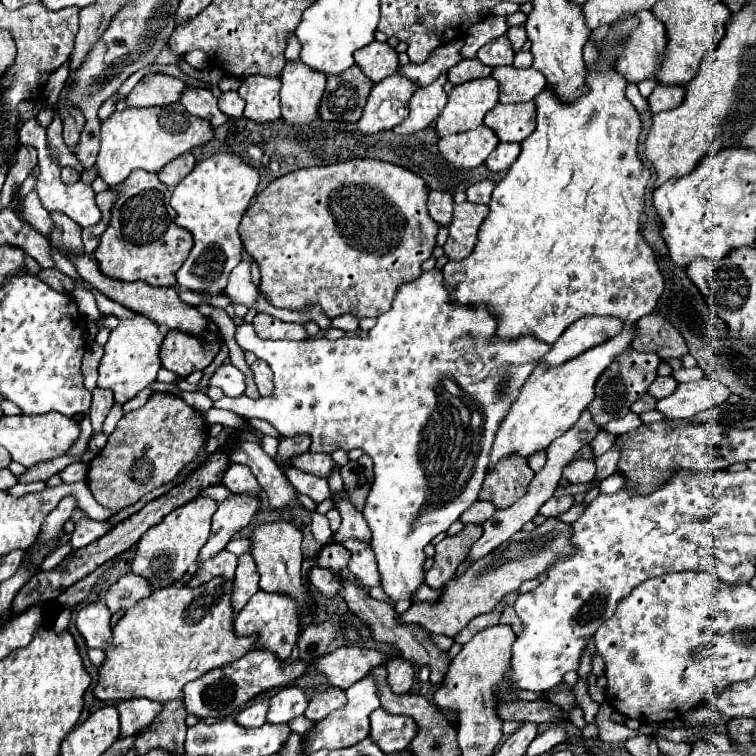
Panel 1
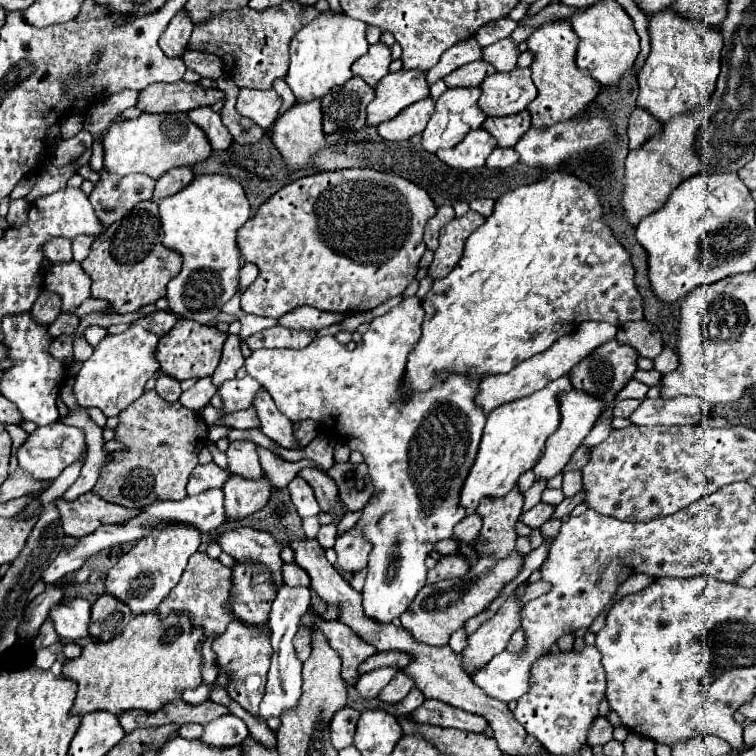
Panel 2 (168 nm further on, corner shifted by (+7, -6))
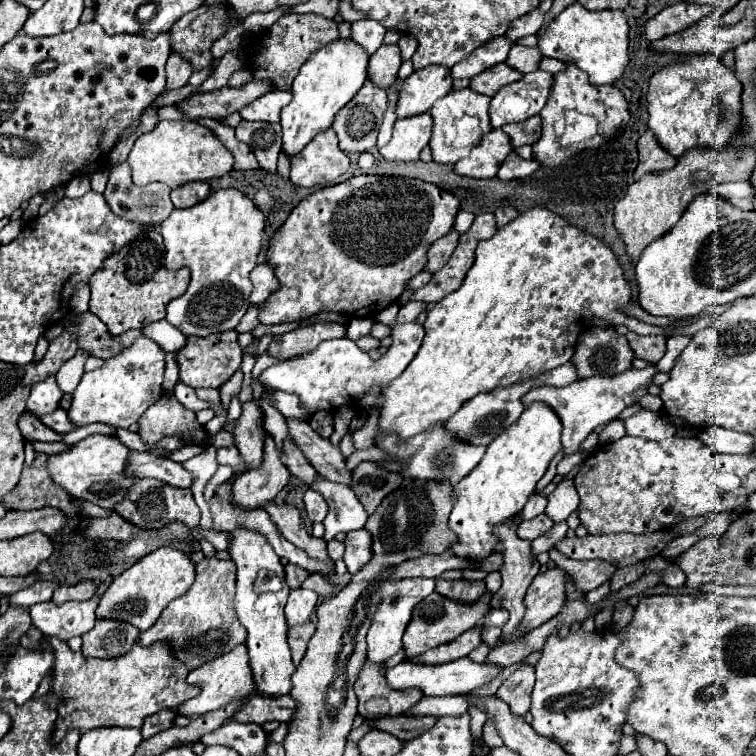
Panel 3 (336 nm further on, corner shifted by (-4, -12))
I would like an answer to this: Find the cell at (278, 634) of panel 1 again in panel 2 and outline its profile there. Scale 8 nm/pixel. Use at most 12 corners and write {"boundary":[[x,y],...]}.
{"boundary":[[238,620],[212,642],[228,696],[260,718],[268,626]]}

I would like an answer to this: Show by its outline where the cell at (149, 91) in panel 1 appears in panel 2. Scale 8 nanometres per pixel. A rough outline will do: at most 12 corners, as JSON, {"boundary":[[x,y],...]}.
{"boundary":[[180,80],[148,86],[142,112],[188,112],[224,100],[222,90]]}

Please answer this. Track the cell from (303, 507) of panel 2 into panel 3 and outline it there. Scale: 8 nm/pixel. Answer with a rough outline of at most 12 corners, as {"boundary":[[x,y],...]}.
{"boundary":[[307,490],[303,496],[305,512],[311,522],[321,522],[327,502],[319,492]]}

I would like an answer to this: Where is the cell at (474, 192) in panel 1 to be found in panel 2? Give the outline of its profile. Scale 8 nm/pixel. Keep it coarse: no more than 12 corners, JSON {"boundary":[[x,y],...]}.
{"boundary":[[494,200],[470,202],[470,208],[482,216],[490,216]]}

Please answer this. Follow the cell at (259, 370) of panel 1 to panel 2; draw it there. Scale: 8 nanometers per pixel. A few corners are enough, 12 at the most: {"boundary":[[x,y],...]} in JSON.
{"boundary":[[262,390],[254,406],[262,432],[278,446],[298,450],[294,424]]}

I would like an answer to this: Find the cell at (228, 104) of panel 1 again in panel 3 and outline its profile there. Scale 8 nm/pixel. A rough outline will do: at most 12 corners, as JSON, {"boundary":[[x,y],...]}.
{"boundary":[[245,122],[235,136],[249,144],[261,168],[275,172],[281,124]]}

